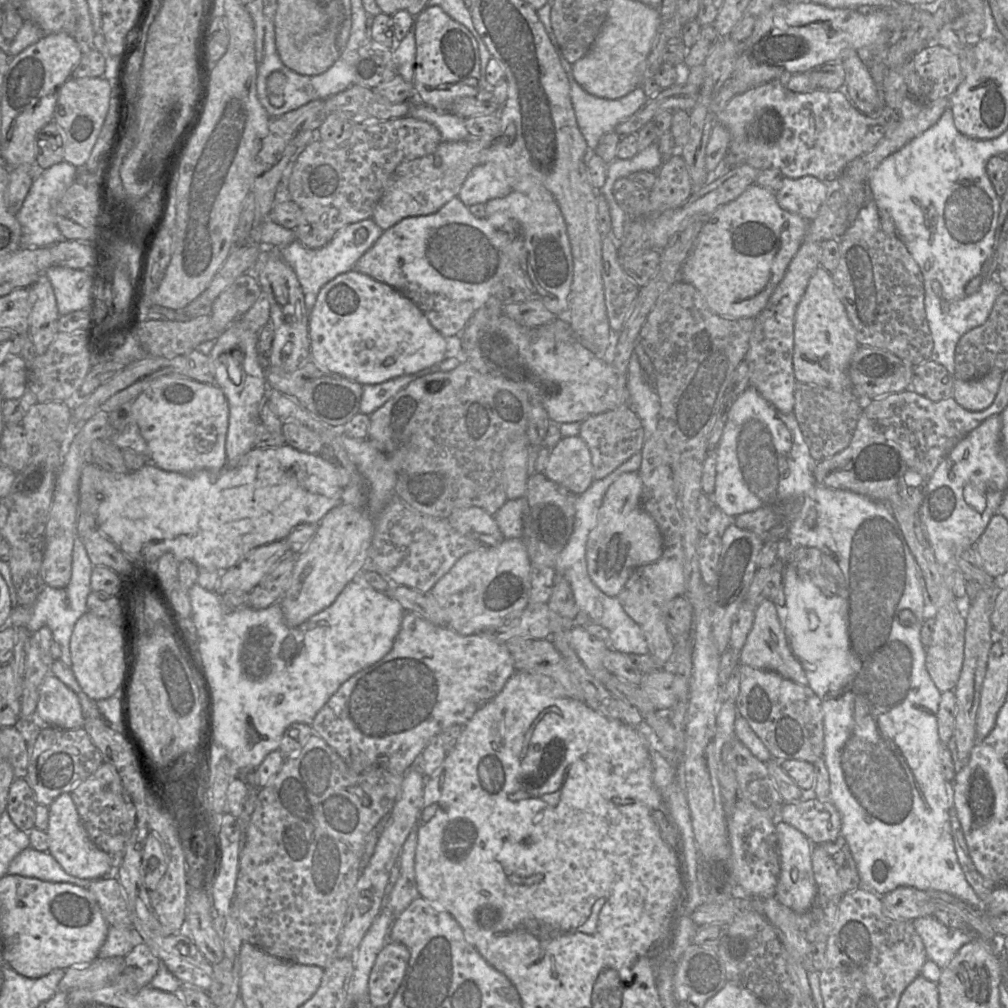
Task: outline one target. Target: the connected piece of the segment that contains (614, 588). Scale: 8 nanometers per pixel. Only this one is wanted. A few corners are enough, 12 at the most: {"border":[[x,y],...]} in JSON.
{"border":[[638,472],[606,491],[586,544],[588,574],[617,597],[663,541]]}

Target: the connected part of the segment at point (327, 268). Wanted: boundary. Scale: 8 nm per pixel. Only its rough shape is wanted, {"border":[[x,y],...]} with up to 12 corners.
{"border":[[267,218],[249,242],[277,249],[292,267],[309,316],[320,289],[382,236],[372,218],[310,249]]}

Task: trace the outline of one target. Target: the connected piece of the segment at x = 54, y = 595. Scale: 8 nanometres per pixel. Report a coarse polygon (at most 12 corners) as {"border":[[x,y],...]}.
{"border":[[75,538],[71,578],[45,585],[31,606],[12,608],[8,624],[30,633],[47,626],[71,667],[70,638],[87,610],[93,570]]}

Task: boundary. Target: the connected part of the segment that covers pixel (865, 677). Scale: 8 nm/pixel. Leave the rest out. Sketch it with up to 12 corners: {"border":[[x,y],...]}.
{"border":[[734,400],[707,496],[779,506],[789,648],[861,881],[981,899],[886,503]]}

